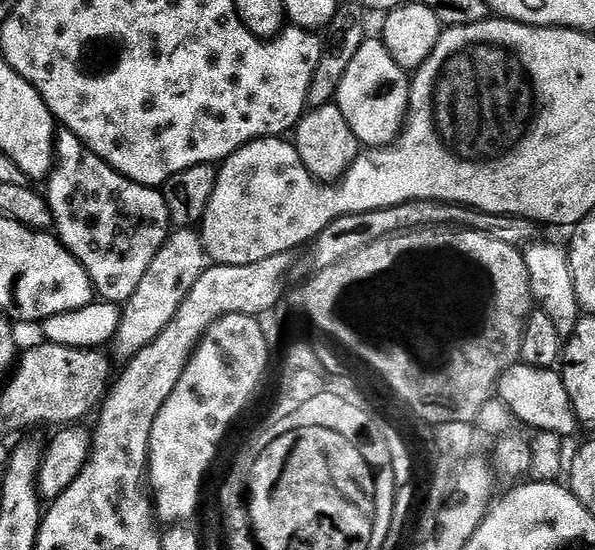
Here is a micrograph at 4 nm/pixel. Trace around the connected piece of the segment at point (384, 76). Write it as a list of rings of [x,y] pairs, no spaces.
[[[367,39],[359,51],[355,51],[355,57],[351,59],[351,65],[347,67],[337,88],[335,103],[339,111],[343,111],[343,119],[347,119],[347,127],[355,131],[362,146],[384,147],[394,144],[407,120],[410,84],[406,70],[401,69],[395,59],[391,59],[384,41]]]

